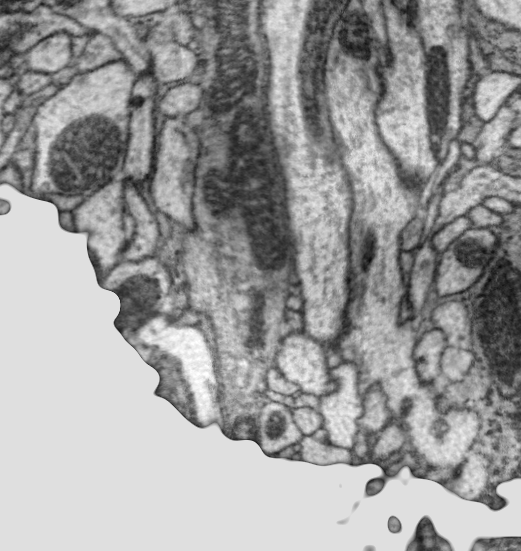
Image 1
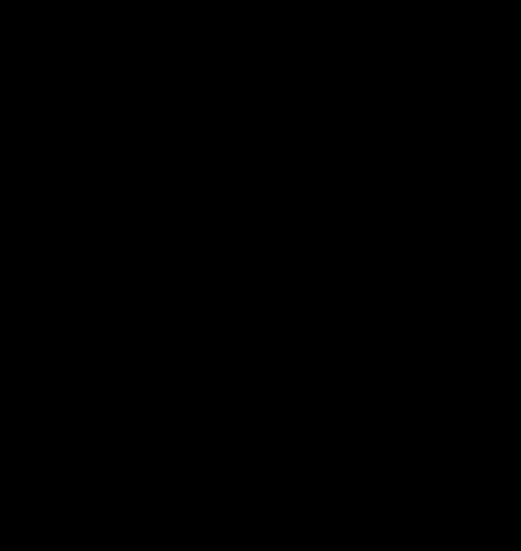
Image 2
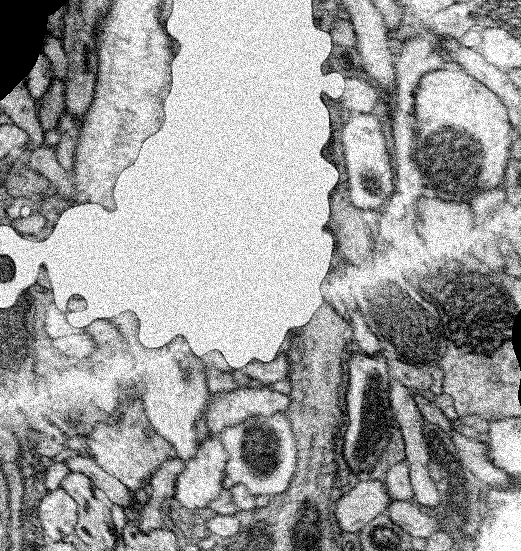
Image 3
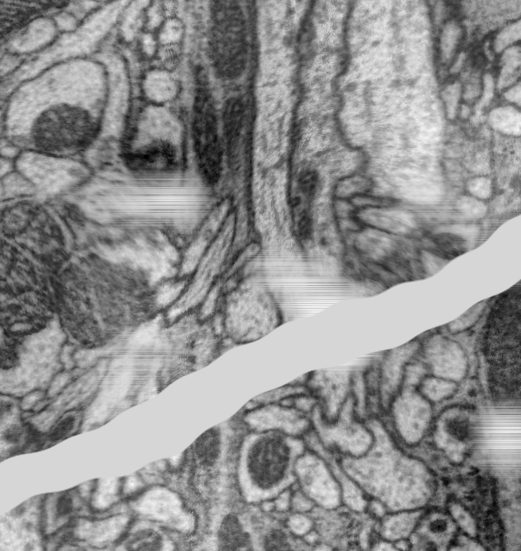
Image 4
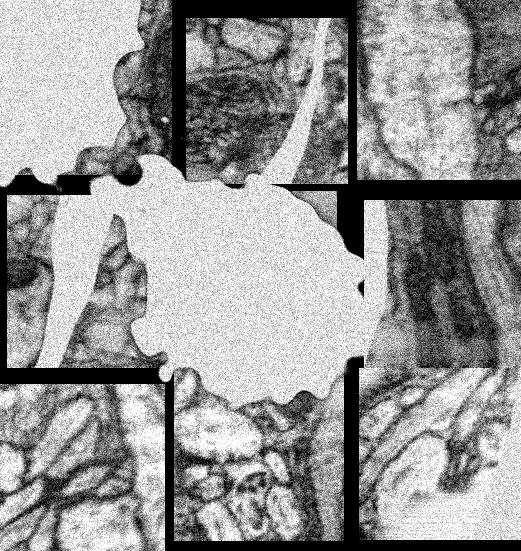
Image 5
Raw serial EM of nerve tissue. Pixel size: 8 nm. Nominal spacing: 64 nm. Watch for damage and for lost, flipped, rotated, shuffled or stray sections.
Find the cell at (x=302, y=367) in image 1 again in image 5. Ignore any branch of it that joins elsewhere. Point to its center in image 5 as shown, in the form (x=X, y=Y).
(x=99, y=535)

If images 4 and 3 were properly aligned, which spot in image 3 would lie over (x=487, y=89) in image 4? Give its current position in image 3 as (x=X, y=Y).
(x=37, y=109)

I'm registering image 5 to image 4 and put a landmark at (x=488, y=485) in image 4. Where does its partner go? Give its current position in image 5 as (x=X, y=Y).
(x=307, y=446)

